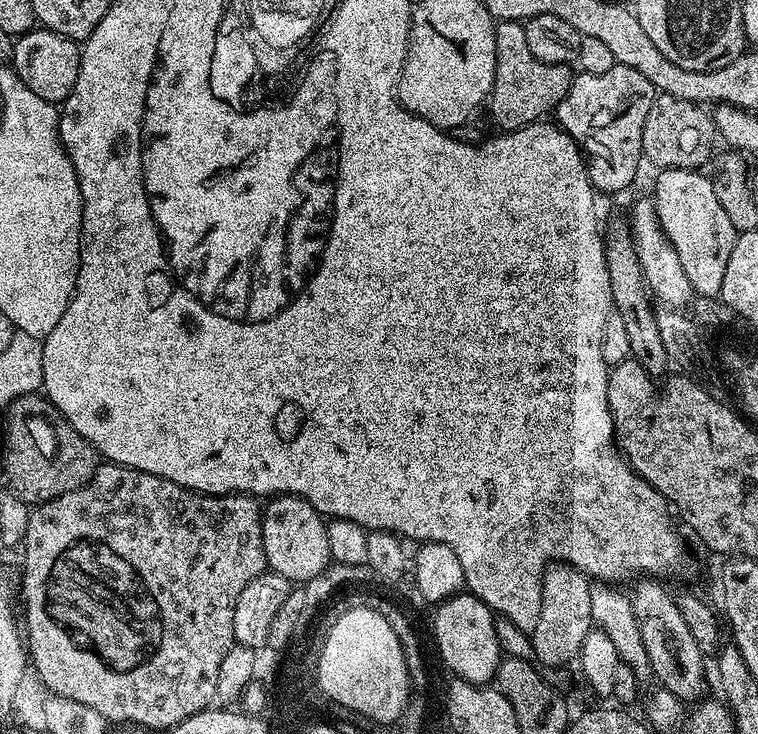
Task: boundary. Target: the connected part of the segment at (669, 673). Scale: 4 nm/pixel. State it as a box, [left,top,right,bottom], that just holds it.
[631,577,706,702]

